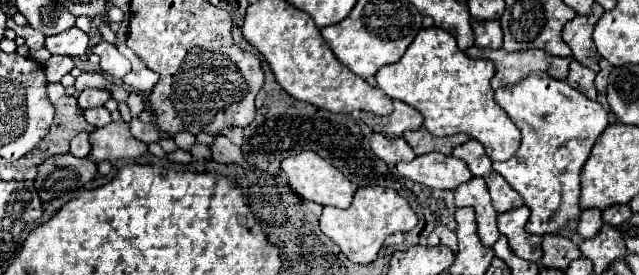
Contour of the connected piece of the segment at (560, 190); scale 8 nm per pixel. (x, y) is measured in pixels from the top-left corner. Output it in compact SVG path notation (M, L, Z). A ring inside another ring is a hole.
M543 72L529 74L515 86L495 90L495 102L523 134L515 156L507 162L493 162L493 170L521 194L525 206L531 210L525 230L529 234L559 234L573 238L581 216L581 170L595 140L609 124L607 110L599 102L587 100L567 82L555 80Z

